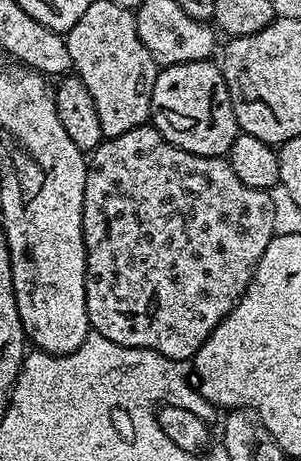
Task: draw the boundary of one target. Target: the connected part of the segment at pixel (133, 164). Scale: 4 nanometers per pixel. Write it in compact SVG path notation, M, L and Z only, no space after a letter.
M147 123L124 135L103 139L89 154L84 183L84 211L82 212L82 230L86 248L86 310L90 328L104 335L112 343L130 348L148 348L167 356L168 359L190 361L200 351L200 347L212 335L212 331L229 313L234 303L242 297L246 284L252 279L268 243L276 234L273 229L275 208L269 192L265 189L247 187L236 171L232 171L226 157L205 157L192 155L171 141L166 141L153 124Z

